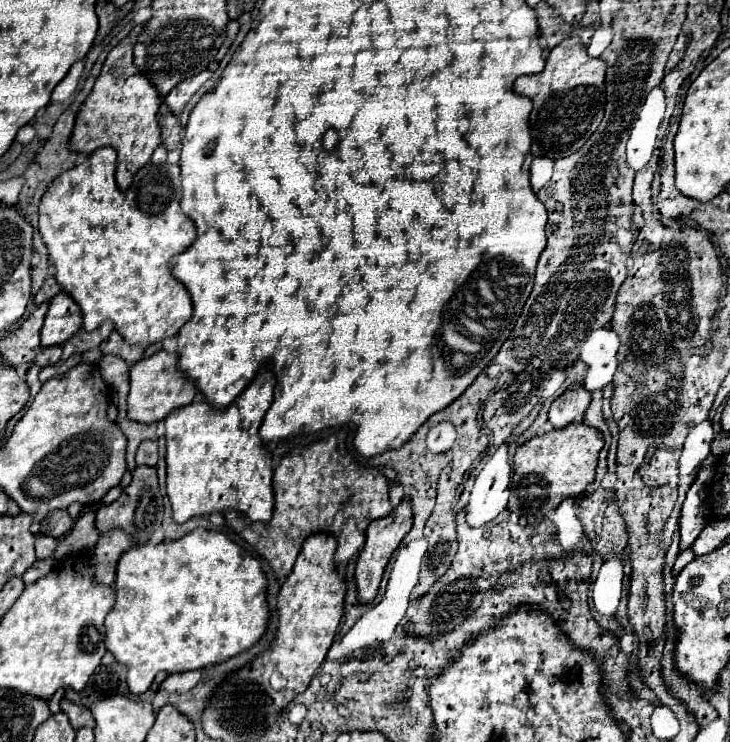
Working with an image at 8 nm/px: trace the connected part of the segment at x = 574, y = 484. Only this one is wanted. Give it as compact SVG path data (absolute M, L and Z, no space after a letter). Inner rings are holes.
M573 422L561 430L551 430L521 444L513 454L509 512L525 516L529 524L539 524L547 512L555 510L565 498L587 490L587 486L595 480L601 448L603 434L583 422Z

